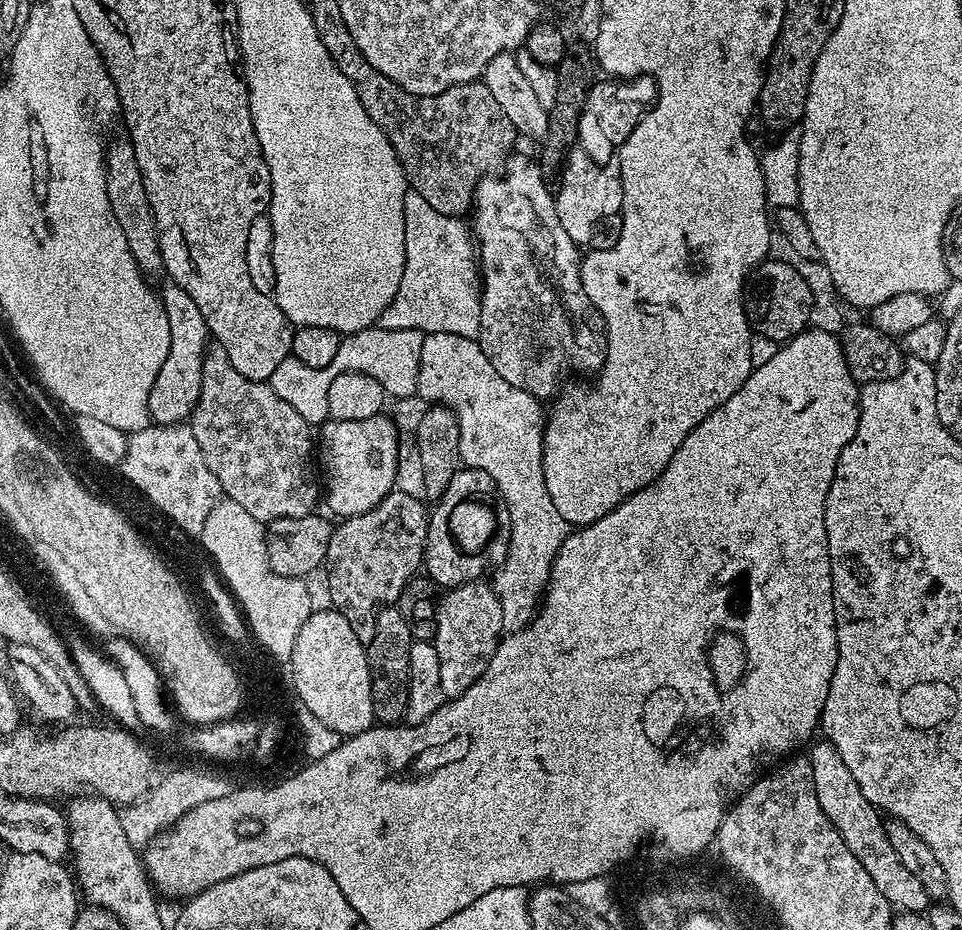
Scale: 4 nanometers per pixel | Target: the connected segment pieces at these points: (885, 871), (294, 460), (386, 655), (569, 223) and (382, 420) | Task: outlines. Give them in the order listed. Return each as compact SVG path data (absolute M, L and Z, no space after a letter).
M827 738L818 740L811 745L813 748L806 752L814 774L814 794L818 794L818 806L822 806L826 818L834 822L834 830L842 834L842 842L850 846L850 854L854 854L854 858L862 862L866 874L870 874L874 886L878 886L878 894L882 894L882 898L886 898L886 902L891 904L893 909L927 913L930 898L926 894L926 886L922 886L922 882L918 882L918 878L914 878L914 874L910 874L910 870L902 866L898 854L894 854L890 838L886 838L885 821L881 813L866 798L866 794L858 790L854 774L846 770L846 762L842 762L842 754L838 754L836 747Z
M213 343L204 353L202 386L190 417L190 427L194 438L198 438L198 446L202 446L202 458L206 458L210 474L218 478L221 493L227 499L238 502L246 514L261 522L313 515L315 508L312 507L322 496L318 472L314 467L313 429L289 402L274 394L271 383L238 374L238 370L230 366L226 350L218 343Z
M385 606L376 613L374 638L366 646L370 682L372 683L372 714L381 725L396 726L403 721L408 701L408 675L410 674L410 646L413 638L406 618L399 607Z
M576 146L569 151L559 177L560 192L555 193L556 209L558 210L558 222L562 222L562 227L566 234L578 246L591 245L592 239L596 236L596 227L603 220L608 220L612 215L619 213L624 207L624 195L618 175L618 168L615 163L596 164L596 160L586 149Z
M381 414L358 422L329 418L319 429L318 464L322 469L328 508L336 518L366 514L366 510L378 506L380 499L393 491L395 484L392 483L396 480L396 424L386 417Z

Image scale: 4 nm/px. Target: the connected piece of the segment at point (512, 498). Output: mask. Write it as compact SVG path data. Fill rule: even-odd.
M430 332L425 335L422 342L422 362L418 362L418 386L416 387L416 396L419 399L428 401L432 406L443 406L452 409L458 418L458 450L460 451L460 463L466 468L477 468L486 474L490 474L490 478L494 478L494 482L500 491L500 497L504 499L504 505L508 511L508 529L510 530L510 542L508 543L508 553L506 558L495 569L494 575L491 577L490 583L492 588L498 594L498 602L502 602L502 622L504 623L504 632L517 632L519 628L532 620L536 610L533 607L533 596L536 593L544 595L548 576L552 573L552 559L558 554L558 550L562 546L562 542L567 538L570 526L562 518L562 514L558 514L558 510L554 510L554 502L550 502L550 494L546 490L546 478L544 477L544 429L546 427L546 412L541 401L535 396L526 394L526 390L518 390L518 386L510 386L510 382L506 382L506 378L502 378L502 374L498 374L498 370L494 370L494 366L490 366L490 358L486 358L486 354L481 350L479 343L470 338L462 338L458 334L446 334L445 332Z

